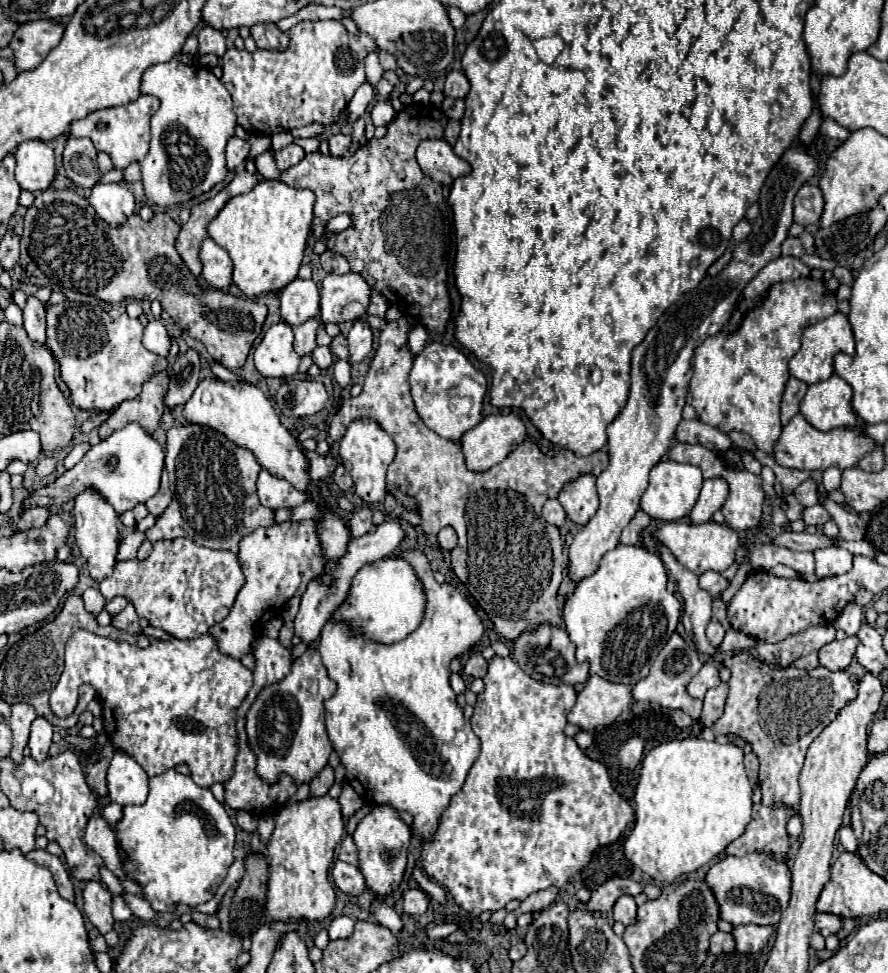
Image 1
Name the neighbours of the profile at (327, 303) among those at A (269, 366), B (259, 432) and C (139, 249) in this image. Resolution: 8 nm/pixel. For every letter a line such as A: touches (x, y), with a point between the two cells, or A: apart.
A: apart
B: apart
C: apart

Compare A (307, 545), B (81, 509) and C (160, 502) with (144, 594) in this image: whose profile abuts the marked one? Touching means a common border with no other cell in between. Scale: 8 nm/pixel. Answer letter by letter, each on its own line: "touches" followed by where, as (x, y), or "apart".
A: touches (237, 593)
B: touches (111, 573)
C: apart

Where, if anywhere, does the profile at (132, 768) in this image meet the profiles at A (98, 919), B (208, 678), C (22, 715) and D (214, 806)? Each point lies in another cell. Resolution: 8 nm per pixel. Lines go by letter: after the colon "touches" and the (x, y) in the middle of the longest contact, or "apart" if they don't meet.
A: apart
B: touches (133, 760)
C: apart
D: touches (144, 800)

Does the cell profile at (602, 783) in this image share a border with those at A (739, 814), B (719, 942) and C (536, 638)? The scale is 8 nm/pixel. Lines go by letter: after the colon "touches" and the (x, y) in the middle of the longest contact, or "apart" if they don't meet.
A: touches (633, 815)
B: apart
C: touches (535, 678)

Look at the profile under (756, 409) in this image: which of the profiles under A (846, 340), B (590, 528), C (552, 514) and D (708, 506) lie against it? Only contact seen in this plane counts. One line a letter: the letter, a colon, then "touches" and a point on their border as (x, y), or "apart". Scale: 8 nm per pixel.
A: touches (801, 337)
B: touches (692, 363)
C: apart
D: apart

